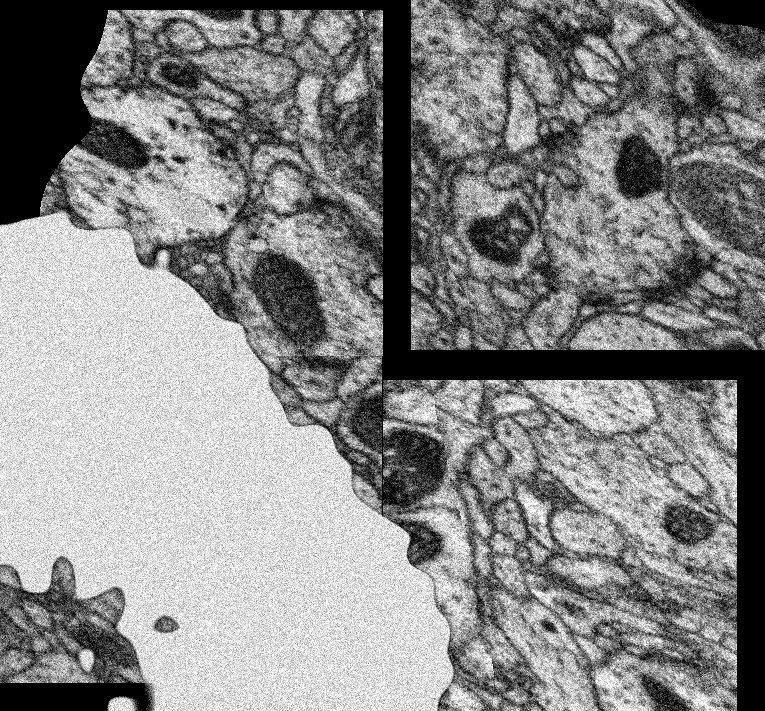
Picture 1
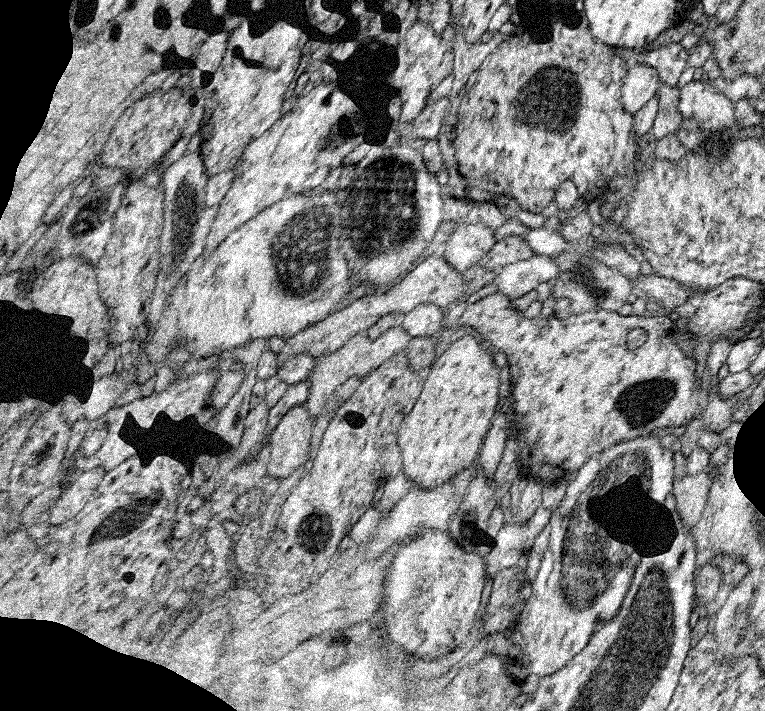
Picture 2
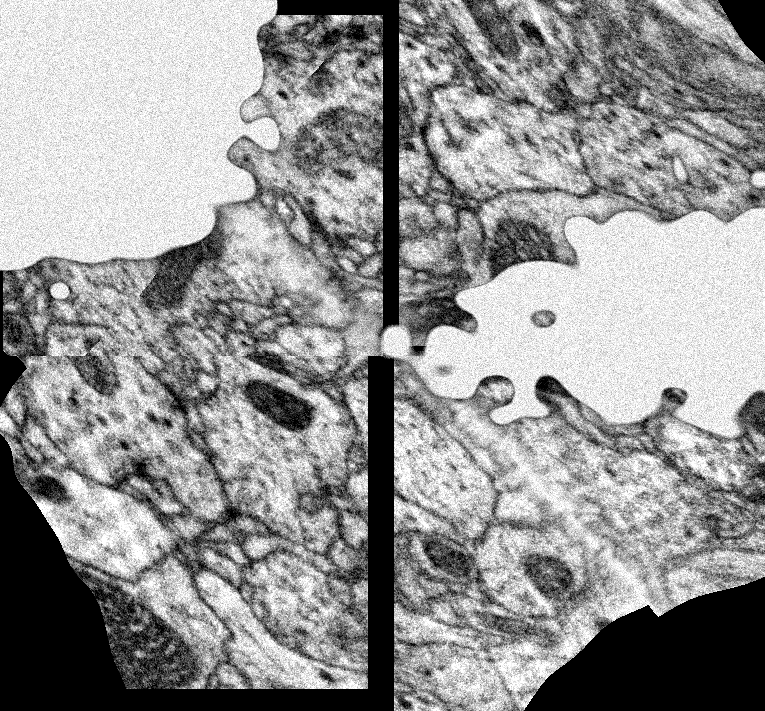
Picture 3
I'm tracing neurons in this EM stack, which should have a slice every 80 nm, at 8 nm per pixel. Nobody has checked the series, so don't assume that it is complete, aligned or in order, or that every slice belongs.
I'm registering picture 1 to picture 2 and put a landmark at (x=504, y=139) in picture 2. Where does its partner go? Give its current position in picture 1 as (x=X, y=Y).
(x=337, y=344)

